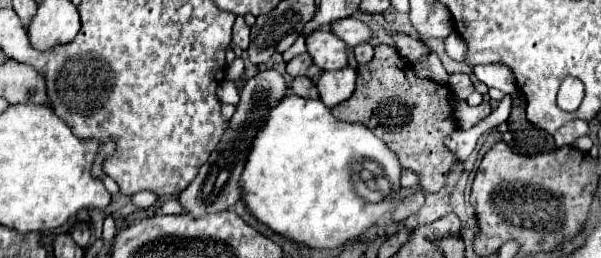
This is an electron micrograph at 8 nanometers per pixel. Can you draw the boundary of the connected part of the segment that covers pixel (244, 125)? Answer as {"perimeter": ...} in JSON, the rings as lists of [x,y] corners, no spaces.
{"perimeter":[[[264,67],[262,71],[258,71],[258,75],[246,81],[246,85],[240,91],[240,103],[236,105],[236,113],[232,115],[228,129],[224,131],[218,147],[212,151],[210,159],[200,167],[200,173],[188,185],[188,189],[180,193],[180,203],[186,209],[186,213],[196,217],[208,215],[208,213],[224,211],[242,199],[244,189],[240,187],[240,175],[244,171],[244,163],[248,161],[248,153],[252,149],[254,137],[264,125],[270,109],[276,107],[276,103],[280,103],[286,93],[288,93],[288,87],[282,75],[274,71],[274,67]]]}

